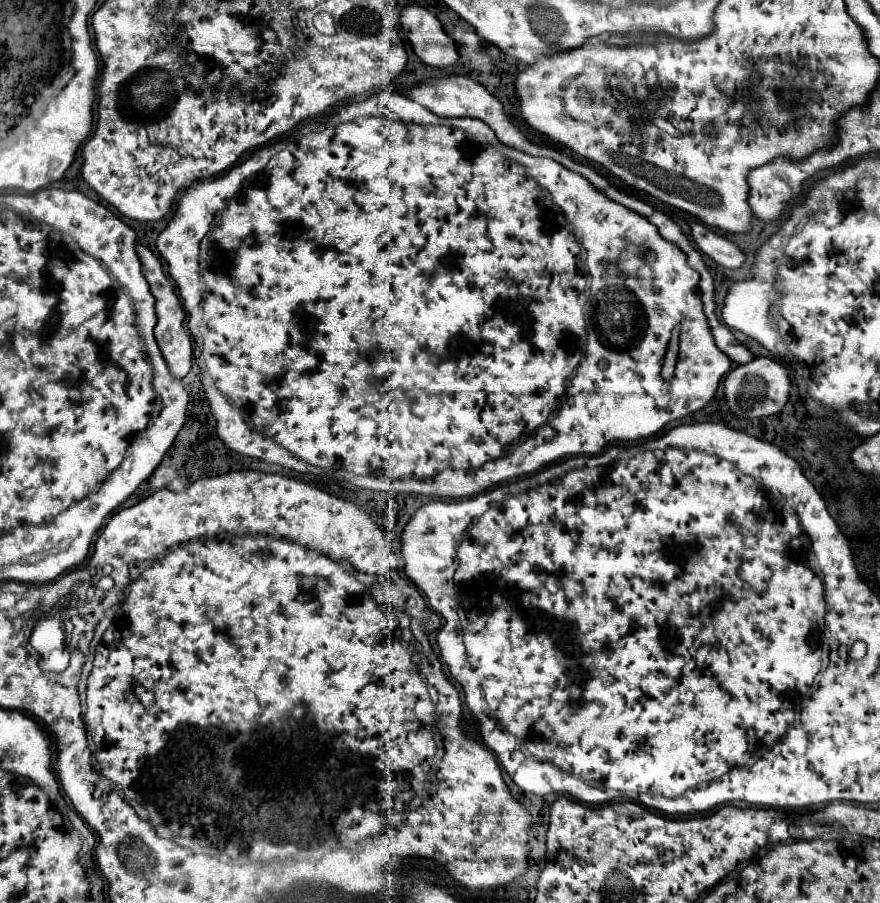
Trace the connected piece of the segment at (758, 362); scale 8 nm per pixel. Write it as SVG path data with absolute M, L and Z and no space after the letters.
M754 358L752 362L730 370L724 378L726 404L732 410L732 414L742 418L748 416L752 420L778 414L788 402L788 394L790 394L790 376L786 368L772 358Z

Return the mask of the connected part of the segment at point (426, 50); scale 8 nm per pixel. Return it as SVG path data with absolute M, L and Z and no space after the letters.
M408 4L400 12L400 24L418 58L436 68L452 66L458 60L454 40L442 30L438 18L418 4Z

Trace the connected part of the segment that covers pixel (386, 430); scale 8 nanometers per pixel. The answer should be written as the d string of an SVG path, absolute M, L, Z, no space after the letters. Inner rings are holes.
M378 90L378 92L374 92L374 94L370 94L370 96L364 96L364 98L356 100L356 102L350 102L350 104L346 104L346 106L344 104L338 108L338 110L336 109L333 113L324 116L322 120L321 118L318 118L307 124L308 125L304 128L305 131L301 130L302 132L306 132L306 134L302 134L298 140L288 142L287 137L282 141L280 140L276 142L277 144L258 148L253 151L246 162L242 162L242 164L230 168L230 170L221 174L217 178L192 182L186 190L182 190L180 200L178 200L178 208L176 208L176 212L174 212L174 218L168 222L168 226L162 230L162 234L160 234L158 240L156 240L156 248L158 248L158 252L162 254L162 258L168 262L168 272L170 272L170 276L174 278L174 282L176 282L176 286L178 286L180 298L184 300L184 302L182 302L182 304L184 304L184 310L190 314L190 318L188 318L188 330L190 330L190 334L192 334L192 338L194 338L194 342L196 342L196 348L194 348L196 354L202 352L202 350L200 350L200 344L202 344L202 338L204 338L204 362L206 362L208 374L212 376L216 388L218 388L222 394L212 386L212 382L208 382L208 378L202 378L202 386L204 386L206 400L208 400L208 404L210 404L210 412L212 412L212 416L214 416L214 420L216 420L216 434L218 434L220 440L226 444L226 448L230 448L232 452L236 452L236 454L240 454L240 456L250 456L250 458L258 458L258 460L264 460L264 462L280 464L280 466L290 468L290 470L296 470L296 472L316 472L316 468L314 468L314 466L316 466L320 469L324 469L325 472L333 473L333 478L347 479L347 486L352 487L351 490L353 489L359 492L361 494L360 496L362 496L362 492L364 492L364 495L370 495L370 491L386 491L391 498L392 496L396 496L396 494L405 492L406 494L413 493L427 496L438 496L438 498L468 498L468 496L474 496L474 494L478 494L478 492L484 492L484 490L488 490L488 488L492 488L492 486L498 486L498 484L502 484L502 482L508 482L508 480L514 480L514 478L520 478L520 476L534 474L534 472L542 470L544 466L548 466L550 462L556 462L556 460L566 458L568 454L570 454L570 456L578 456L578 454L588 454L588 456L590 456L590 454L600 454L608 444L616 444L616 442L632 442L632 440L638 440L638 438L650 438L650 436L658 434L658 432L660 432L664 426L670 424L670 422L680 420L682 419L682 416L700 410L702 406L706 406L706 404L712 400L712 396L716 394L716 388L718 388L722 376L730 370L730 364L732 364L732 362L730 362L730 358L724 356L722 350L712 342L712 334L710 334L710 330L708 330L708 322L704 322L704 312L702 312L702 302L700 302L700 290L698 290L698 280L700 280L700 276L694 274L694 270L688 266L688 262L686 262L682 250L680 250L678 246L672 246L672 242L664 242L664 238L660 238L656 226L652 226L644 216L640 216L638 212L634 212L634 210L630 210L630 208L626 208L626 206L622 206L622 204L610 200L604 192L600 192L594 184L590 184L582 174L564 168L564 166L558 164L556 160L550 160L550 158L536 158L536 156L532 156L532 162L528 162L528 170L524 170L524 166L520 166L518 162L512 162L510 158L504 158L494 146L479 145L476 142L472 142L472 138L468 138L468 134L464 134L464 130L456 130L458 126L460 126L460 128L462 128L462 126L466 128L468 122L454 122L454 118L440 118L440 116L432 114L430 110L426 110L424 106L418 106L416 102L412 102L412 100L408 100L406 96L396 94L396 92ZM554 204L558 204L558 210L562 208L562 210L560 210L562 214L554 214ZM218 210L222 210L222 218L220 218L220 222L218 222L218 224L212 228L212 232L210 232L212 260L210 260L210 264L208 264L208 262L200 262L202 280L204 280L204 286L206 286L206 292L204 292L204 304L202 304L202 284L200 284L200 274L198 274L198 250L200 250L200 240L202 240L202 238L206 236L206 232L210 230L212 220L214 220L214 216L216 216ZM564 214L566 214L566 218L568 218L568 224L574 226L574 230L576 230L576 238L580 238L580 244L582 244L584 250L586 250L586 258L588 258L588 266L590 266L590 274L592 274L592 278L596 278L596 282L604 282L604 286L608 286L608 282L612 282L612 286L614 286L614 284L622 284L626 290L630 290L630 292L638 298L638 302L644 302L644 312L646 312L648 328L646 328L646 334L644 334L644 338L640 340L640 344L636 344L634 348L626 348L626 350L620 352L620 350L612 350L610 346L605 347L600 343L600 340L598 340L595 334L586 336L586 320L584 320L584 306L586 306L586 274L580 270L580 252L582 252L582 248L580 248L578 240L574 238L574 234L568 232L568 224L566 224L566 220L564 220ZM626 244L644 244L648 250L652 250L652 252L656 254L656 260L654 260L652 264L640 268L640 270L638 270L638 276L624 276L624 274L614 276L614 262L620 258L620 252L622 252L622 248L624 248ZM676 326L680 326L678 362L676 362L674 378L672 378L672 380L664 380L664 378L660 376L662 360L664 360L664 354L666 354L666 350L668 350L672 330L674 330ZM564 392L566 392L566 402L564 402L562 410L560 410L550 422L546 422L548 416L560 406L560 402L562 402L562 398L564 398ZM226 396L228 396L238 408L236 408ZM242 410L250 416L250 420L254 422L254 426L256 426L258 430L254 430L252 426L248 426L248 418L244 416ZM534 430L536 430L536 434L534 434L532 438L526 438L526 442L520 444L512 454L502 456L502 454L504 454L504 448L506 448L508 444L512 444L512 442L518 440L520 436L528 436L528 434L532 434Z

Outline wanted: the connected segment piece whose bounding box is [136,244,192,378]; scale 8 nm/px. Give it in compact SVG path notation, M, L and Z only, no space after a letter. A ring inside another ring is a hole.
M142 244L136 246L136 254L138 254L140 262L142 262L142 274L144 274L146 282L150 284L150 292L156 298L156 316L158 316L158 322L154 326L154 338L156 338L156 342L160 346L160 352L162 352L168 368L170 368L170 372L176 378L184 378L190 372L190 368L192 368L192 342L190 342L188 330L184 328L184 310L180 306L180 300L174 294L172 284L164 276L160 260L146 246L142 246Z

